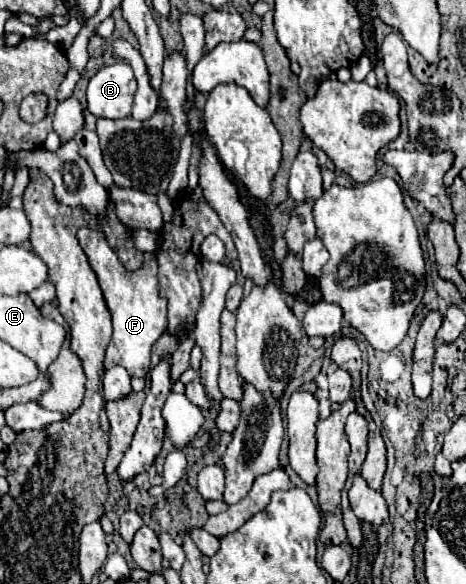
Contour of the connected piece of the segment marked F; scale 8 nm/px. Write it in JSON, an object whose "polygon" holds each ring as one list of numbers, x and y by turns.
{"polygon":[[80,226,78,240,92,264,92,270,98,276,106,306,108,306,108,310,112,314,112,322,114,322,114,334,112,334,112,340,106,350,104,366,112,368,112,366,120,364,130,372,130,376,144,378,150,368,150,348,164,334,166,324,168,324,166,302,164,302,164,298,160,298,156,256,152,256,148,262,144,262,142,268,128,272,128,270,124,270,120,258,116,258,116,252,108,246,108,242,100,230,90,228,90,226]]}

